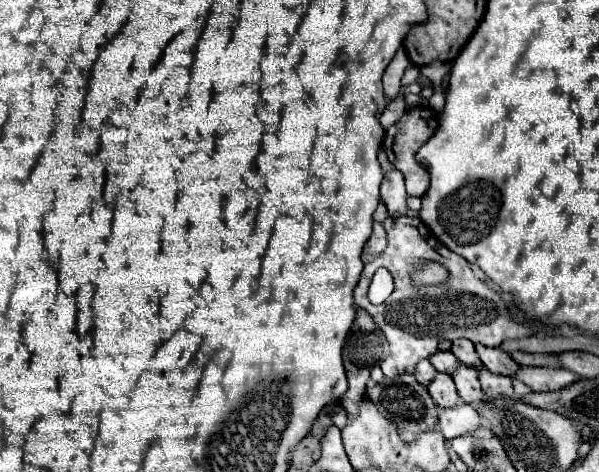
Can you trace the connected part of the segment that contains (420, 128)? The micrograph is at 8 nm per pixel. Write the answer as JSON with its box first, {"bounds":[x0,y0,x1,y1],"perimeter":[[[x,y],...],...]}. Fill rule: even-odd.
{"bounds":[385,106,437,196],"perimeter":[[[419,106],[419,108],[409,108],[389,130],[387,130],[387,136],[385,136],[385,152],[387,152],[387,158],[389,162],[403,172],[405,176],[405,182],[407,182],[407,194],[409,196],[423,196],[429,188],[429,182],[431,182],[431,176],[427,174],[427,168],[421,166],[417,160],[415,160],[415,154],[419,150],[419,146],[423,146],[431,134],[435,134],[437,130],[437,114],[433,108],[429,106]]]}

